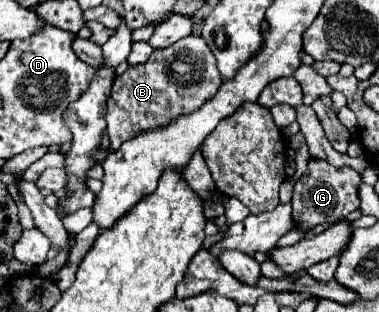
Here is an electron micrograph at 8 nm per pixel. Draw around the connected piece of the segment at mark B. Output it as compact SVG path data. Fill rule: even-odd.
M191 35L191 55L189 49L181 51L175 45L155 49L147 63L129 67L115 79L111 101L107 101L107 135L111 139L111 149L117 151L127 139L137 137L143 131L167 127L177 117L197 111L217 93L221 83L223 79L217 69L215 55L203 37Z

